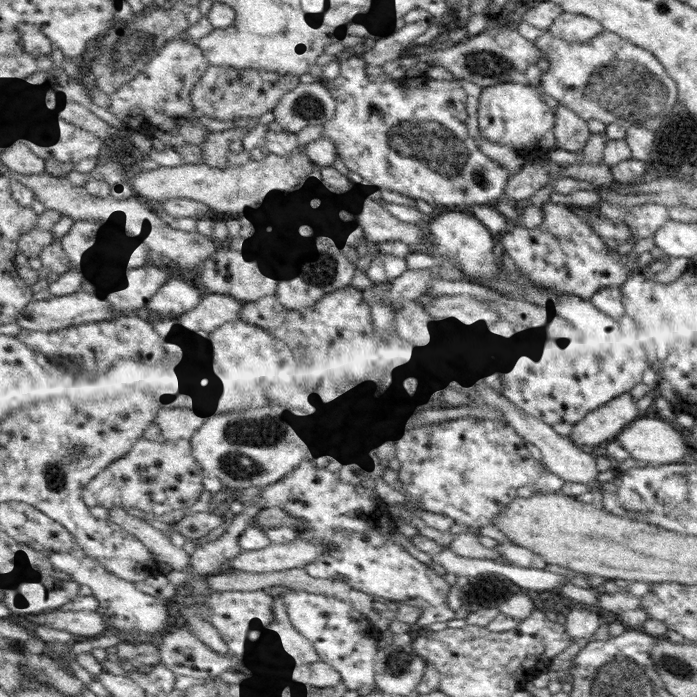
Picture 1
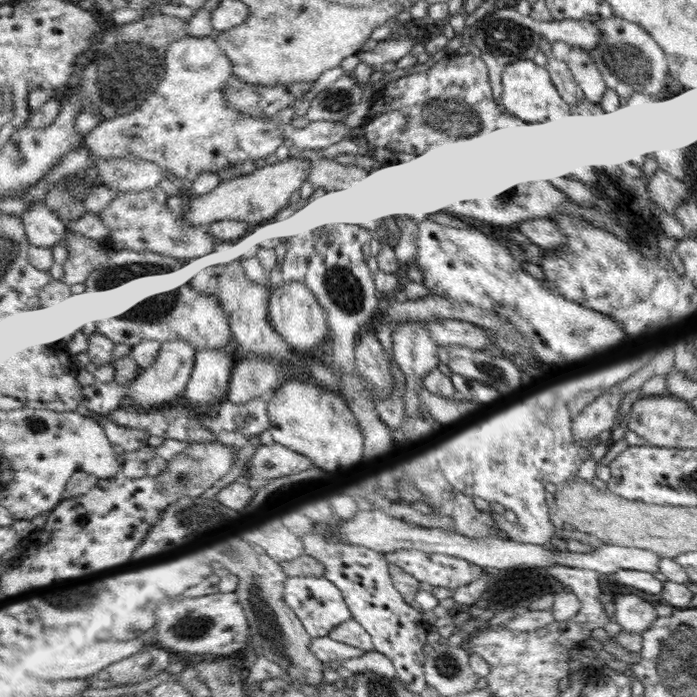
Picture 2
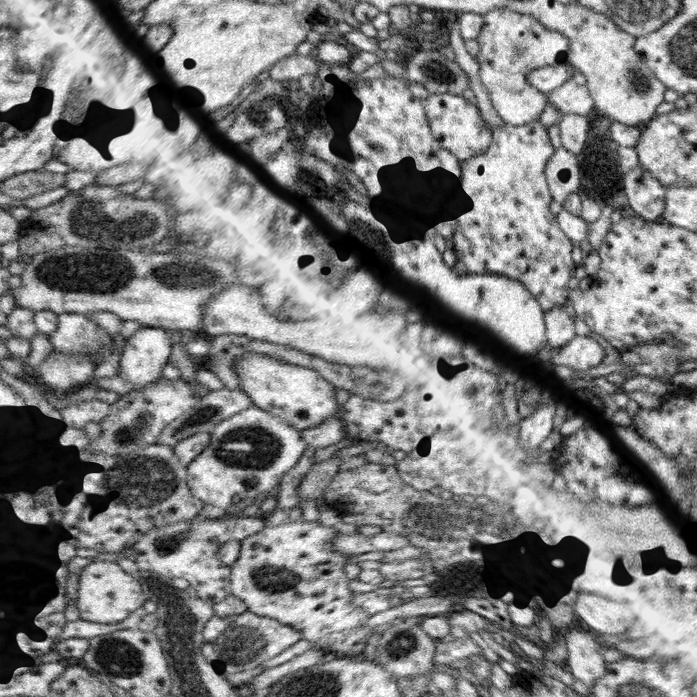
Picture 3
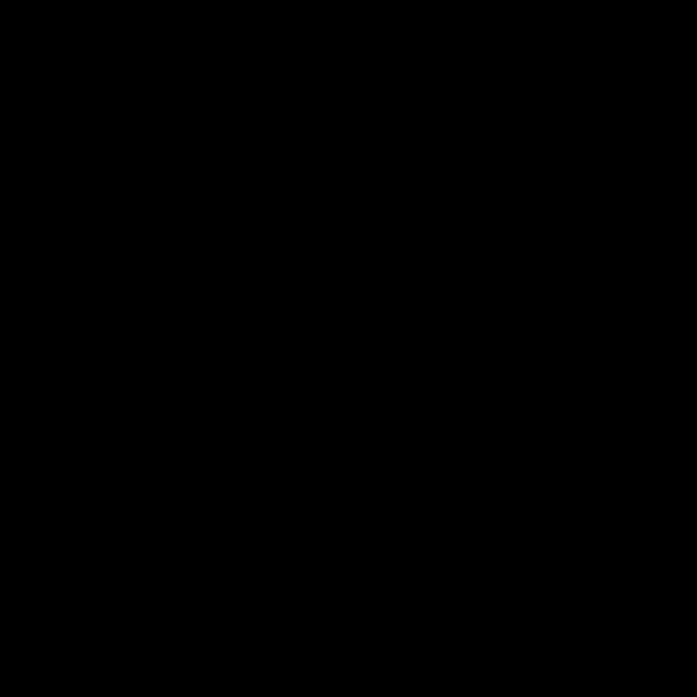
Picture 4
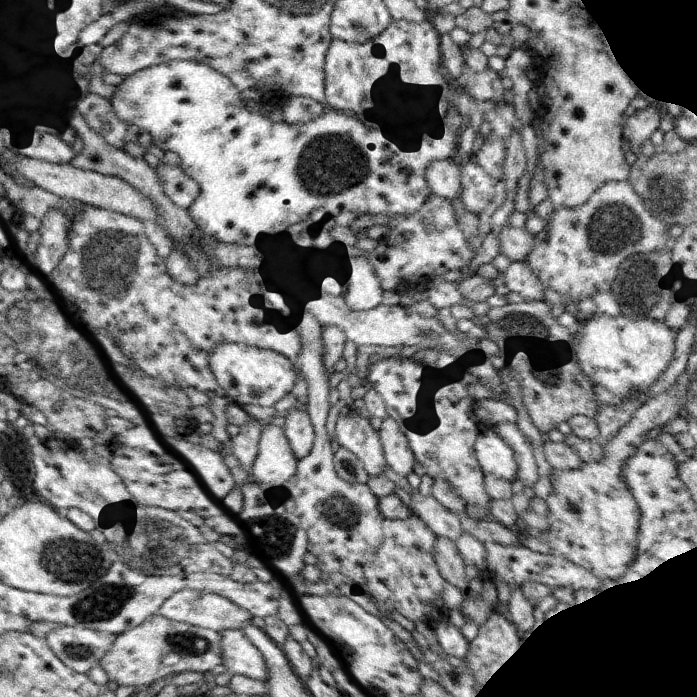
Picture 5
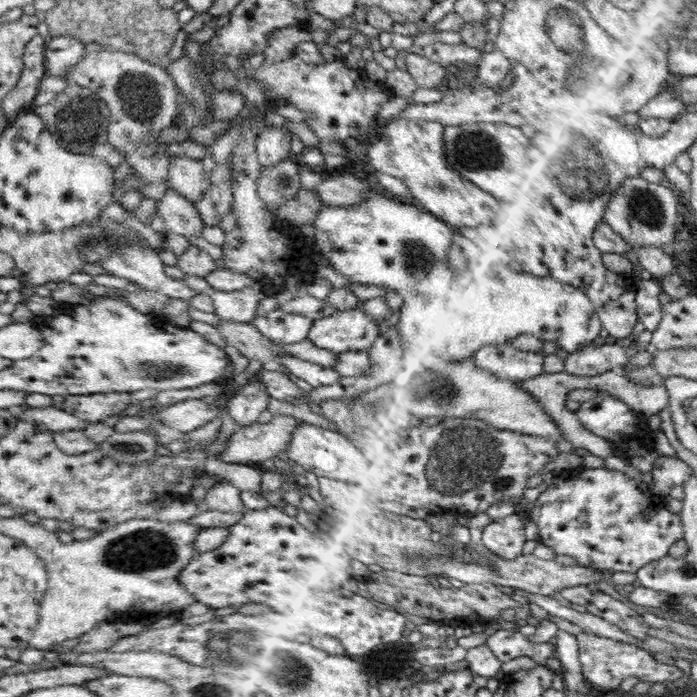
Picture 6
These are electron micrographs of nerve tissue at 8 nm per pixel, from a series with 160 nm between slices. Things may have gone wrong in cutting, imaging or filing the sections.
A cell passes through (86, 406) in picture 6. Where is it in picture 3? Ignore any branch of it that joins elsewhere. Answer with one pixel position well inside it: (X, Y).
(143, 360)

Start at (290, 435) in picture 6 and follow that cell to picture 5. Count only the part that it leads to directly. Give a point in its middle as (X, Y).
(297, 428)

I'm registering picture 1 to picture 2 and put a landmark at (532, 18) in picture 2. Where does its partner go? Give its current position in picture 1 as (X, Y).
(521, 45)

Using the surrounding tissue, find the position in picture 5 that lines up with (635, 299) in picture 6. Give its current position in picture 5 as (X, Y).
(134, 32)

